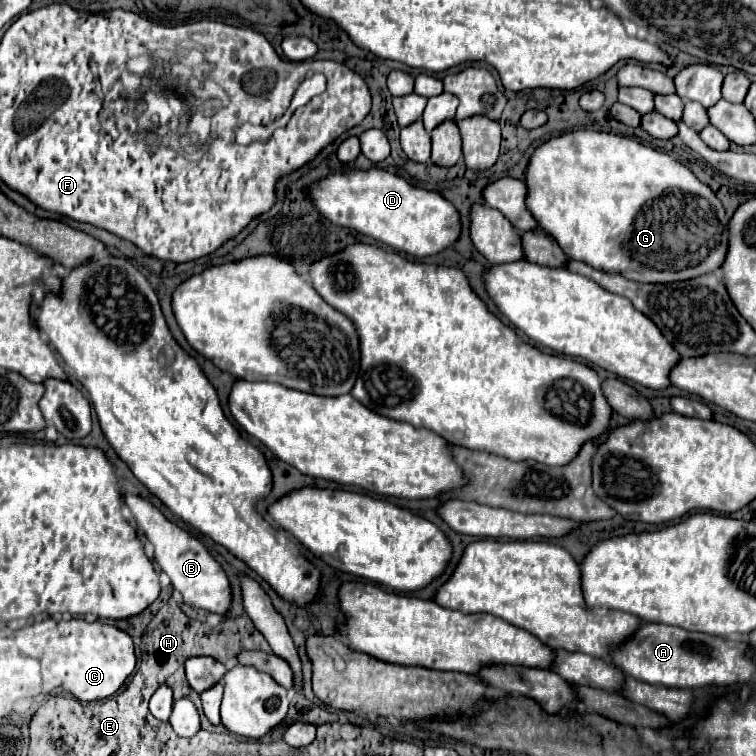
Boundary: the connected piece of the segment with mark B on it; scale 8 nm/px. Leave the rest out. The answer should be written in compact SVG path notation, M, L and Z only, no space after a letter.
M125 490L123 492L123 502L131 510L137 528L141 528L145 538L153 544L155 562L171 578L173 588L181 592L185 604L193 604L193 606L203 608L207 612L225 614L229 604L231 604L229 580L227 580L227 574L223 572L221 564L207 552L207 548L197 538L189 536L185 530L181 530L171 520L167 520L147 498L131 494L131 492Z

